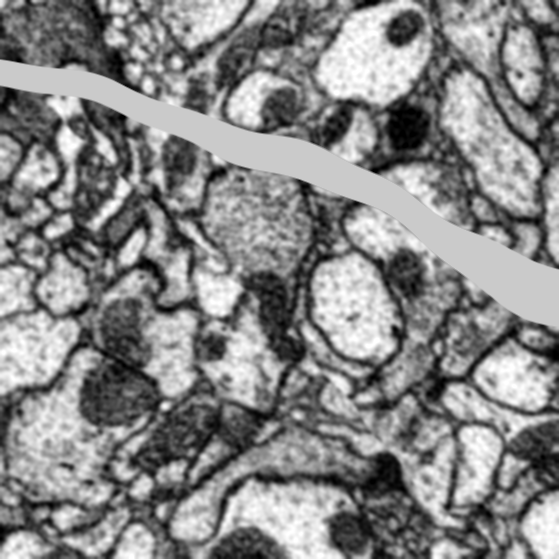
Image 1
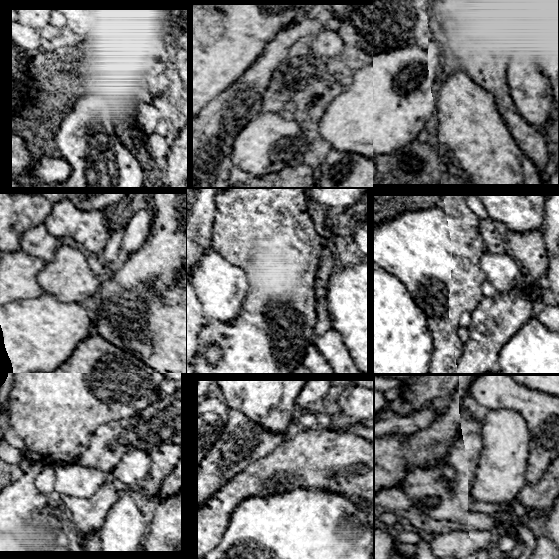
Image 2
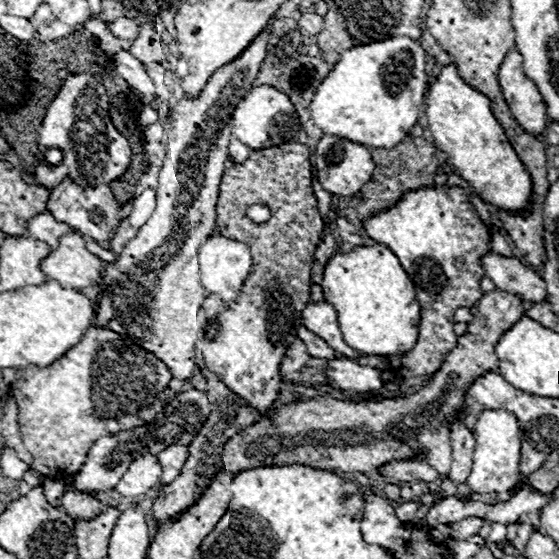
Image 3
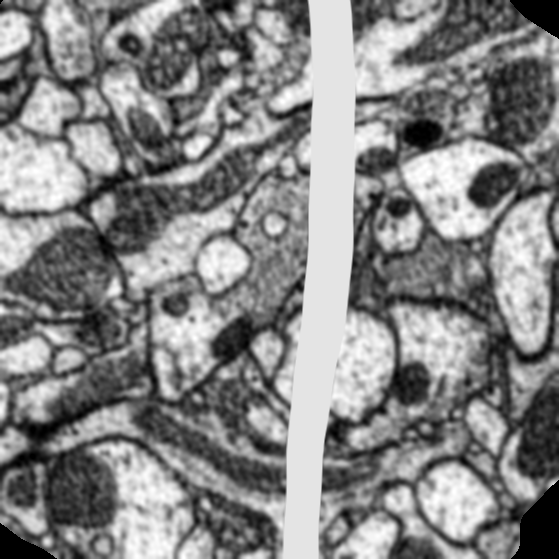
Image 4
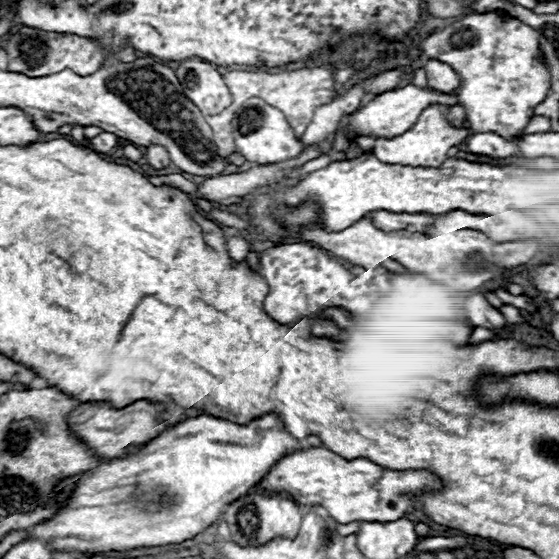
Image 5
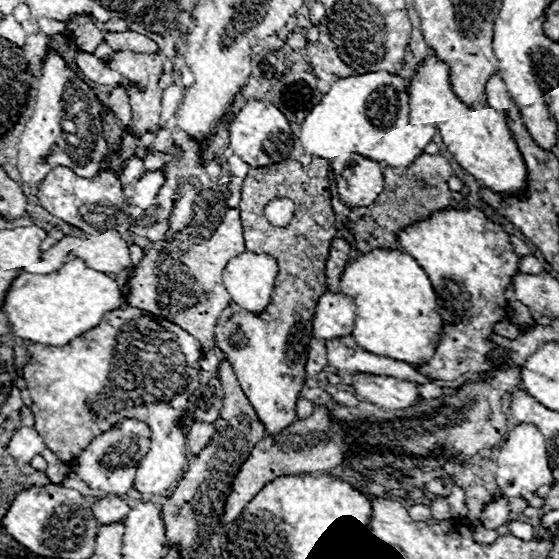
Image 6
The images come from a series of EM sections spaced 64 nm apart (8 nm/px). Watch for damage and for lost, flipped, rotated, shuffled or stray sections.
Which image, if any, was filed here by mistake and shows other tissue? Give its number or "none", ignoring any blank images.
5

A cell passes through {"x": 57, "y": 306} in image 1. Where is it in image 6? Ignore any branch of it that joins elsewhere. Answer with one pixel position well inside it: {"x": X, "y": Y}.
{"x": 104, "y": 251}

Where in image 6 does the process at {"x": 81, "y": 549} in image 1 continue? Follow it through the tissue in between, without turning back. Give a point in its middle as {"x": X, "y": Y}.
{"x": 108, "y": 545}

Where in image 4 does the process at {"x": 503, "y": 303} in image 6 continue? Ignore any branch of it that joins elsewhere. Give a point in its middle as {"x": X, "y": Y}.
{"x": 443, "y": 352}

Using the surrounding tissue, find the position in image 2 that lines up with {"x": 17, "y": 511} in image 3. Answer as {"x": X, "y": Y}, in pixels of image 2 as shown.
{"x": 10, "y": 494}

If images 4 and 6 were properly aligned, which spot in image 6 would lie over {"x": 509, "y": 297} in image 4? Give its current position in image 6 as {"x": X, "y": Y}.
{"x": 482, "y": 168}

